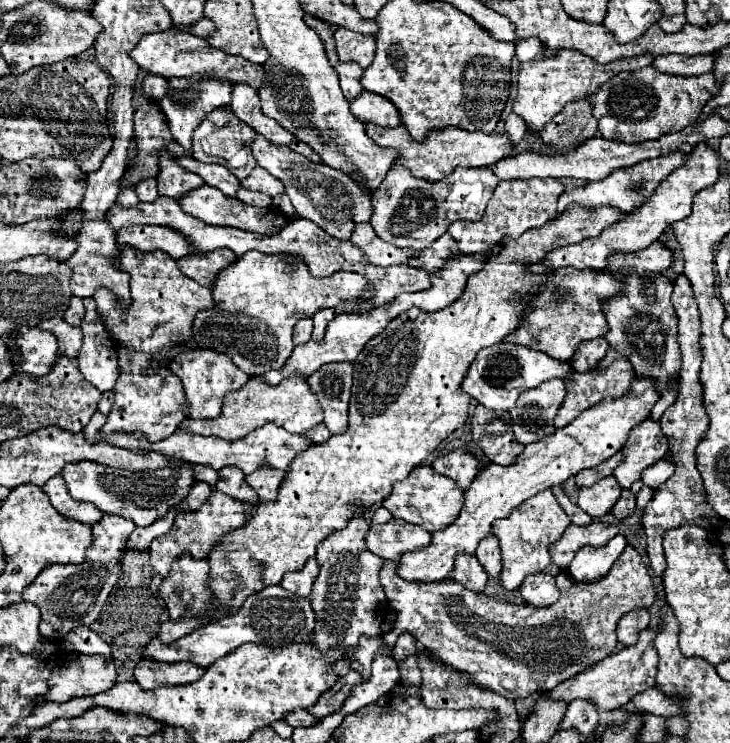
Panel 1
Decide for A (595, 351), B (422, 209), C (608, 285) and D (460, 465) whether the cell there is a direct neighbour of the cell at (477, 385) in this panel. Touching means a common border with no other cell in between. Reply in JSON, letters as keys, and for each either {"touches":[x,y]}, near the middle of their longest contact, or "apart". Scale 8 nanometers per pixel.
{"A":{"touches":[572,366]},"B":"apart","C":{"touches":[538,350]},"D":"apart"}

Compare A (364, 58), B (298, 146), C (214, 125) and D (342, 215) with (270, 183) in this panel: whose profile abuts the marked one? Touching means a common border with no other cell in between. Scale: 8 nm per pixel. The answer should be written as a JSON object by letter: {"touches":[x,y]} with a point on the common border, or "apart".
{"A":"apart","B":"apart","C":{"touches":[249,174]},"D":{"touches":[272,176]}}

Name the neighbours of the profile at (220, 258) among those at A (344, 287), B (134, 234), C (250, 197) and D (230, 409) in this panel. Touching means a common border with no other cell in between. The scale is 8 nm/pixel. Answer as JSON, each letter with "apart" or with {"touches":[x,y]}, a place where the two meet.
{"A":{"touches":[220,271]},"B":{"touches":[182,256]},"C":"apart","D":"apart"}

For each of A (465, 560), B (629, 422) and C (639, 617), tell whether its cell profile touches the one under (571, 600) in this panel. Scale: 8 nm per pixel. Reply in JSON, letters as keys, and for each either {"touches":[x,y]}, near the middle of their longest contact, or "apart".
{"A":{"touches":[466,587]},"B":{"touches":[418,581]},"C":{"touches":[624,614]}}

